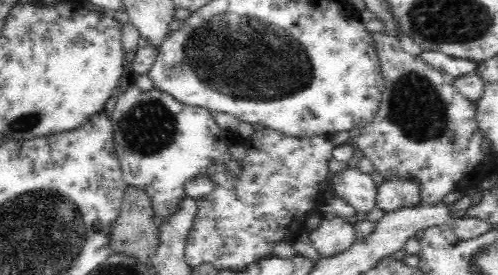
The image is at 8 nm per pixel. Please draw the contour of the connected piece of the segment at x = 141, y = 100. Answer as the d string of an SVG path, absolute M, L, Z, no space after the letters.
M130 79L117 95L110 119L114 126L115 153L120 162L124 184L147 196L152 205L154 221L158 226L168 224L171 216L181 211L181 199L186 197L184 186L196 177L206 175L212 161L224 162L233 173L238 173L238 161L226 151L226 147L220 147L222 143L229 141L228 135L217 126L210 110L184 105L171 95L154 88L142 91Z

